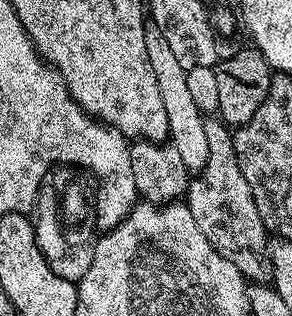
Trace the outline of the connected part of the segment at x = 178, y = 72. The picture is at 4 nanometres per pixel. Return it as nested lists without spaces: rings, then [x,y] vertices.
[[[153,23],[147,25],[145,31],[145,55],[149,55],[149,67],[153,67],[153,75],[157,75],[157,87],[161,90],[161,104],[165,106],[165,116],[169,119],[169,131],[167,132],[169,143],[177,147],[181,159],[185,162],[188,171],[201,171],[209,159],[209,139],[205,135],[205,115],[197,107],[193,94],[189,91],[189,79],[187,69],[177,58],[169,47],[169,42],[161,35],[161,31]]]

